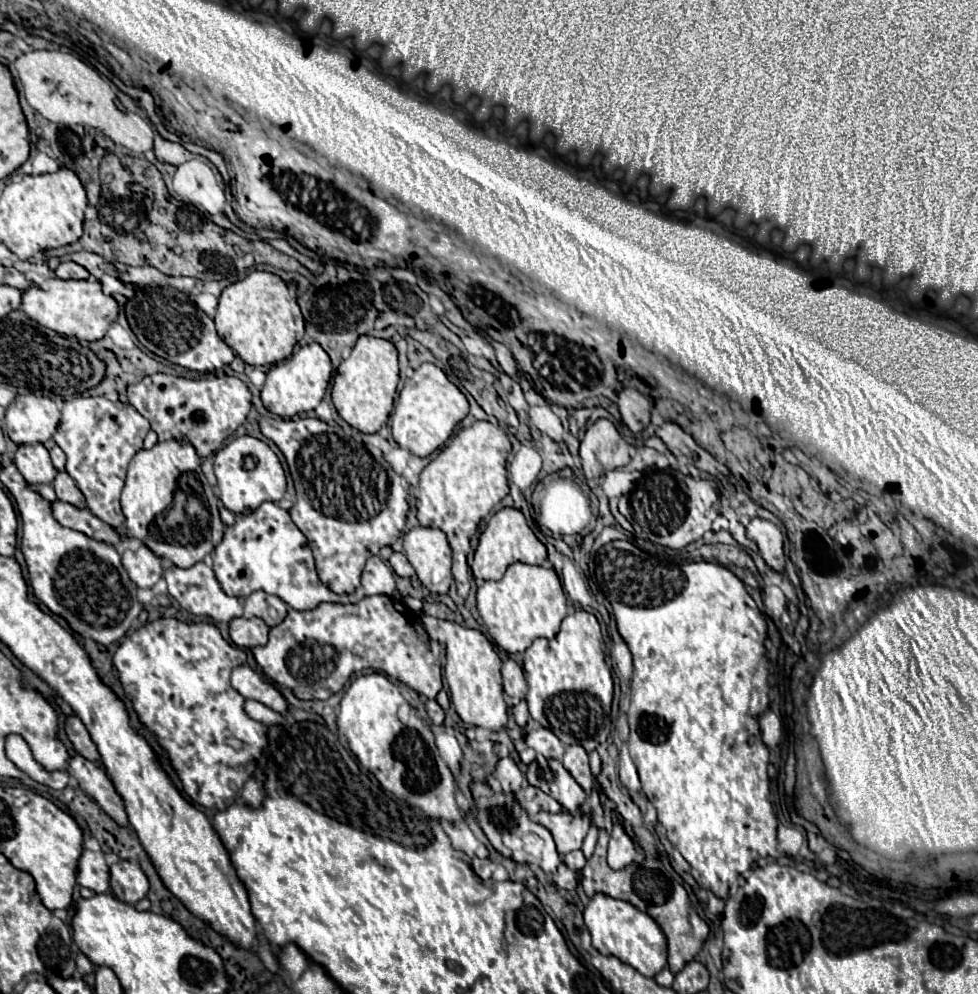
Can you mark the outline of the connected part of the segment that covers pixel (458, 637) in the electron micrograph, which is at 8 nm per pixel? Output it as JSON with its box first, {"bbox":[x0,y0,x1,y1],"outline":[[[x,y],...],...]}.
{"bbox":[421,615,507,731],"outline":[[[421,615],[421,621],[431,639],[445,639],[445,651],[447,651],[445,677],[449,683],[449,697],[463,723],[473,727],[485,727],[489,731],[505,729],[507,703],[503,699],[503,685],[501,685],[501,659],[497,657],[493,645],[477,629],[465,629],[457,623],[441,621],[427,615]]]}

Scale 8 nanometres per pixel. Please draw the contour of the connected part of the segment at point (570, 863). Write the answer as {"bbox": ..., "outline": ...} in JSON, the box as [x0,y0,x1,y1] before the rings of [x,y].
{"bbox":[563,851,587,871],"outline":[[[573,851],[573,853],[567,853],[567,855],[563,857],[563,863],[565,863],[569,869],[573,869],[573,871],[581,871],[587,861],[585,861],[585,857],[583,857],[581,851]]]}

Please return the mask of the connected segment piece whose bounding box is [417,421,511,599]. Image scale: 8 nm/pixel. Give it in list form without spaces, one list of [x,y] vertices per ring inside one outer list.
[[[477,421],[467,429],[459,429],[445,449],[421,471],[417,519],[421,527],[441,529],[453,549],[453,577],[463,599],[469,593],[467,551],[473,533],[483,517],[509,493],[505,483],[505,461],[511,451],[509,437],[489,421]]]

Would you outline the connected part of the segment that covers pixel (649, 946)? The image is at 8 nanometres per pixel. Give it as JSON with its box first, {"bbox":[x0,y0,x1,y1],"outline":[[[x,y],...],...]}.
{"bbox":[583,893,667,977],"outline":[[[597,893],[585,907],[583,919],[593,937],[593,945],[601,955],[615,955],[645,977],[655,977],[667,965],[667,939],[661,927],[631,903]]]}

